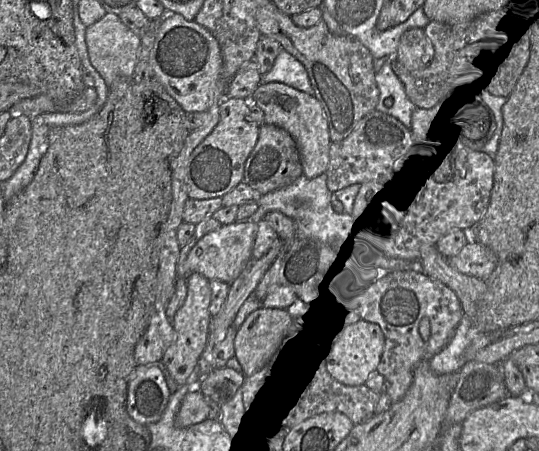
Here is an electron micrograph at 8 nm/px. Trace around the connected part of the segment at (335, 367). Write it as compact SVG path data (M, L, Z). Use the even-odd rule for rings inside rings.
M357 323L347 329L340 328L323 361L325 375L345 386L359 386L376 373L384 348L384 335L379 326L372 323Z

